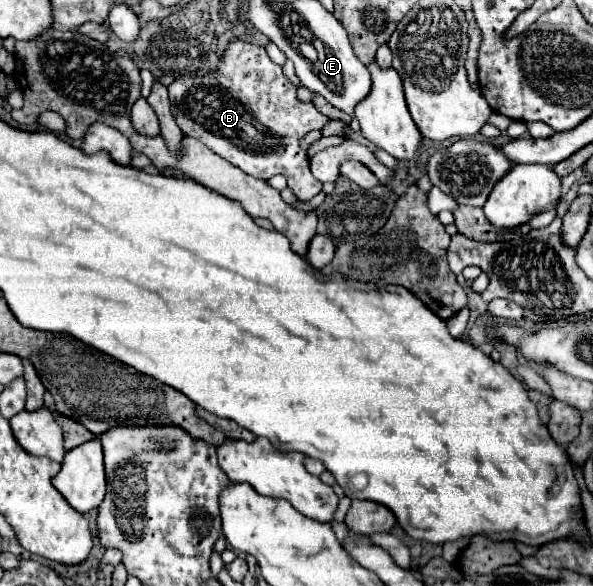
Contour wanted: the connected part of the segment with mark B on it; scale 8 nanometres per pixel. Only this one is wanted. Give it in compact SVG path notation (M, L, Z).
M233 41L227 47L227 53L221 59L219 69L215 73L209 73L205 77L195 77L195 79L189 79L189 77L175 79L169 85L169 99L171 99L173 117L179 129L187 137L199 139L205 147L209 147L213 153L217 153L231 165L239 167L243 173L265 181L271 179L273 175L285 175L289 187L293 189L299 201L309 201L321 191L321 183L313 179L309 169L309 159L301 151L299 139L313 129L325 127L329 119L321 115L311 101L309 103L299 101L297 87L283 75L281 67L269 59L263 47L257 47L245 41Z

